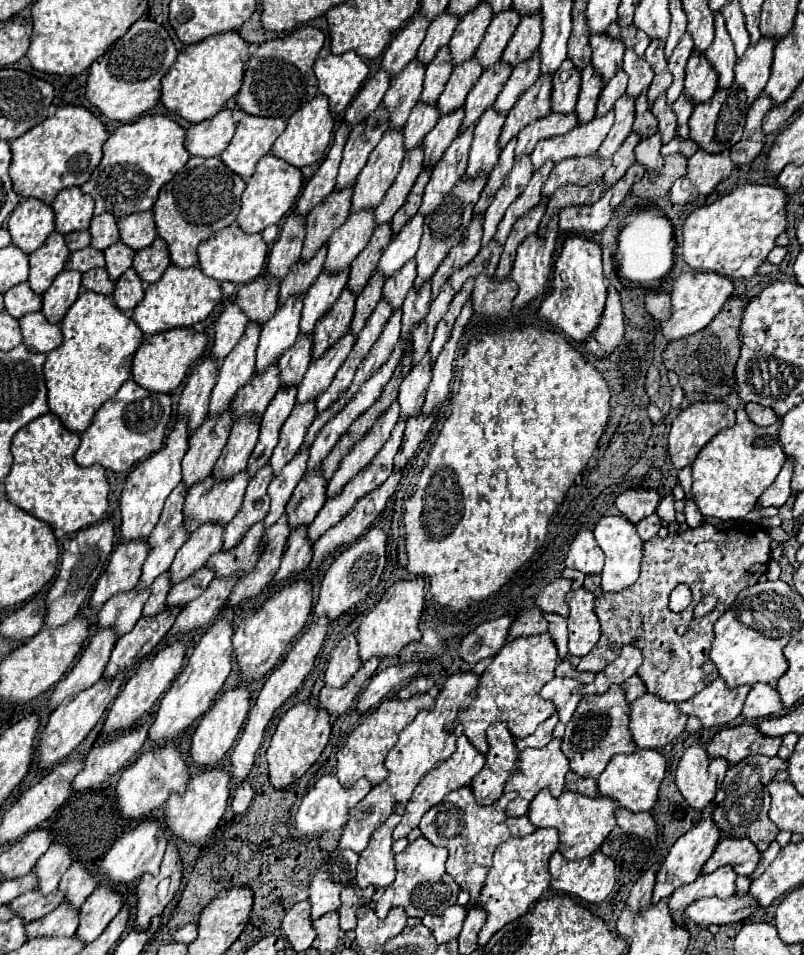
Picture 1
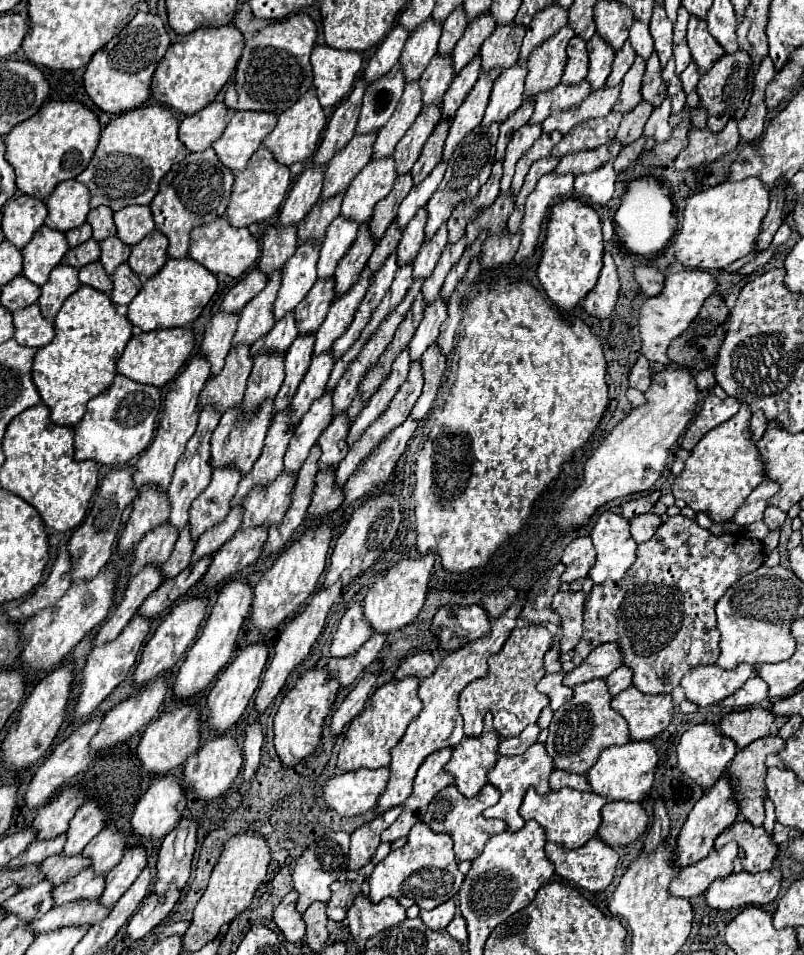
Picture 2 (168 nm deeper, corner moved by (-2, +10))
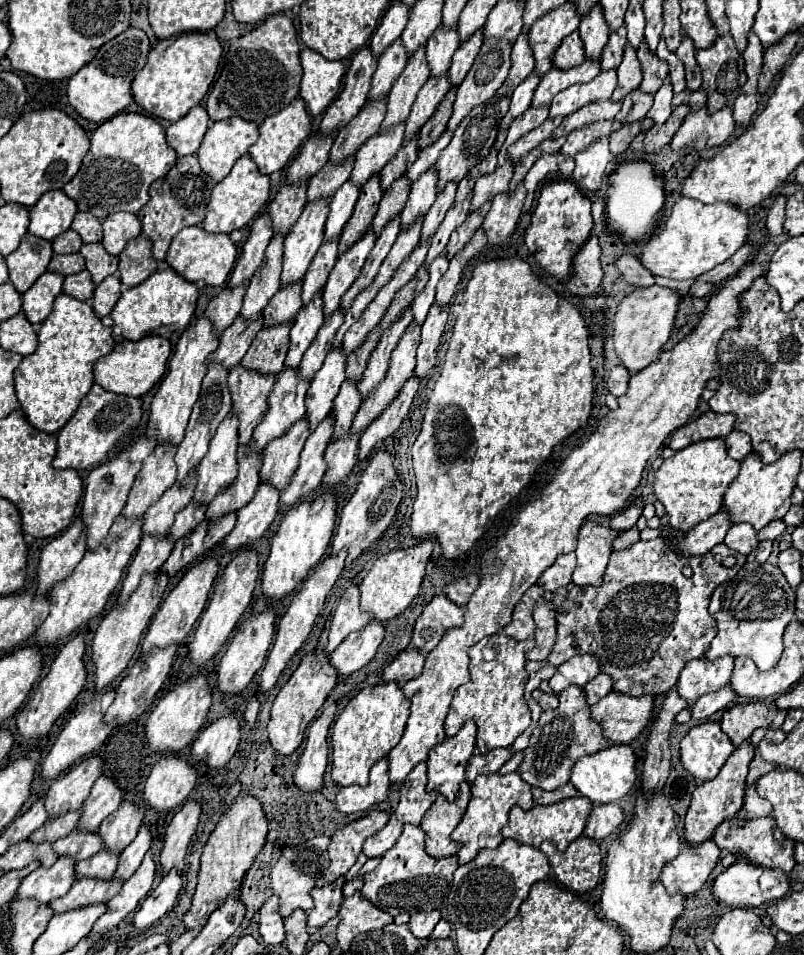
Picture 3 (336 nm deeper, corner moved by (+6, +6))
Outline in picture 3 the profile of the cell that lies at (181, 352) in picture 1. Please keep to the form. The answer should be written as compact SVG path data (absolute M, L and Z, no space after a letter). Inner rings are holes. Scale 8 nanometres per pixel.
M146 335L140 341L122 341L112 349L112 353L108 353L96 363L94 381L112 393L142 397L162 381L170 353L172 353L170 341L160 335Z

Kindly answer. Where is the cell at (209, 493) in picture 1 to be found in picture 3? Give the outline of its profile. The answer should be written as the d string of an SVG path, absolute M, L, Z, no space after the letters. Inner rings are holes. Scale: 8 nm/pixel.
M240 365L230 371L228 389L232 395L232 415L238 419L238 445L246 445L252 439L254 427L266 413L274 381L270 375L250 375Z

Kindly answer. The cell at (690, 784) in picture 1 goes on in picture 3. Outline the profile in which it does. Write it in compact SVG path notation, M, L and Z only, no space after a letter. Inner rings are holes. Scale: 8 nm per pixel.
M704 721L680 741L680 763L696 781L710 781L734 753L734 745L718 723Z

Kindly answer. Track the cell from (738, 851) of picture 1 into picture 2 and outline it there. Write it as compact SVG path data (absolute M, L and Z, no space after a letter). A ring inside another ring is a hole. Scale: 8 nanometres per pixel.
M736 821L716 839L716 847L720 849L728 841L736 841L740 849L740 859L746 857L746 871L758 873L768 871L778 863L778 845L764 831L764 827L754 827L746 821Z

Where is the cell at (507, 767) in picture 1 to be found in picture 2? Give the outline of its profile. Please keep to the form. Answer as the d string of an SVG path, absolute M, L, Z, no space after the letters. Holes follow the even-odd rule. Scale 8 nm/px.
M492 715L484 717L484 729L478 737L464 737L458 747L452 749L452 757L446 763L446 771L454 775L454 785L466 797L478 795L486 785L486 775L498 761L500 737L492 727Z

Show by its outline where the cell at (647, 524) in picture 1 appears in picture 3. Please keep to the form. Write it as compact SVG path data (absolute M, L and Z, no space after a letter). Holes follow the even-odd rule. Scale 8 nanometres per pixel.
M632 527L628 531L622 531L616 541L614 541L614 549L626 549L630 545L634 545L636 541L640 541L640 529L638 527Z

